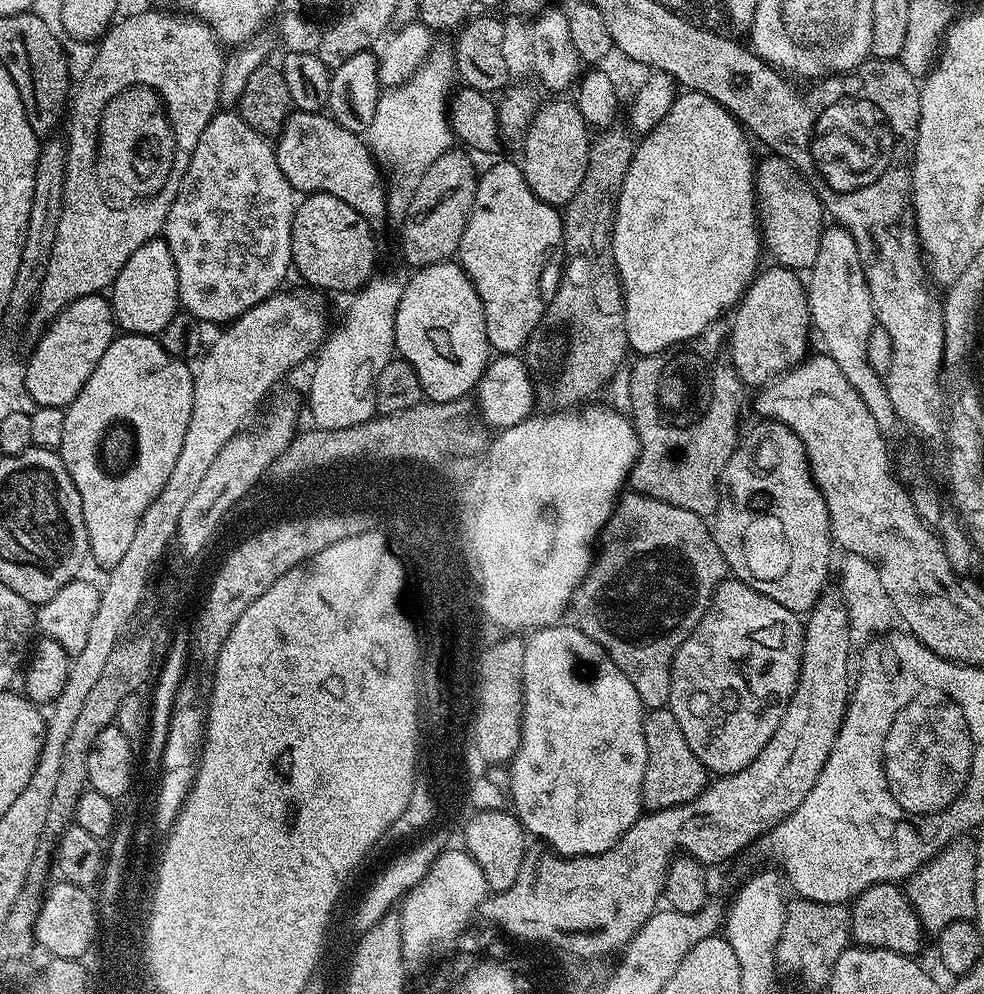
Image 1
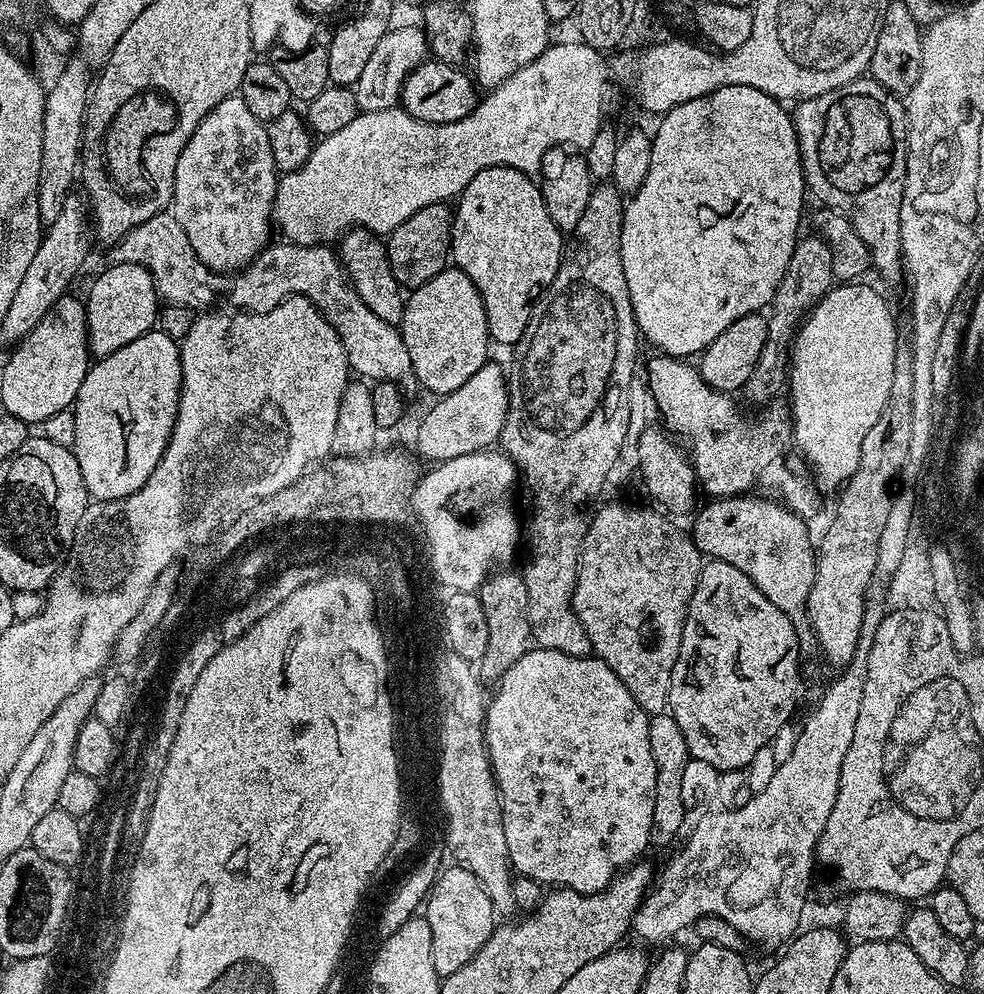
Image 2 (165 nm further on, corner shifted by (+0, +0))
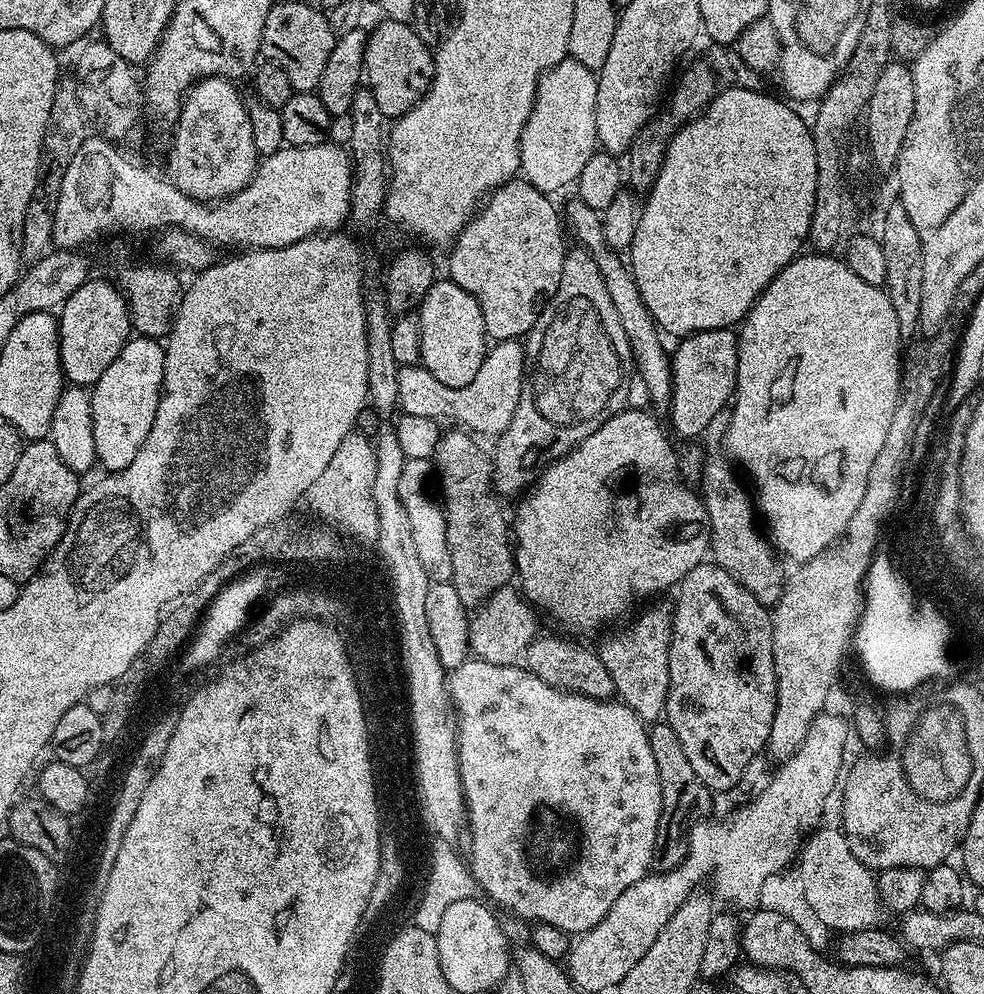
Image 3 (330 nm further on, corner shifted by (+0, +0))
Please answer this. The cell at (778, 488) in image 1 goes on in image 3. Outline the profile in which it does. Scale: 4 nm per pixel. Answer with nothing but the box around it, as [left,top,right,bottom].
[510,408,706,634]

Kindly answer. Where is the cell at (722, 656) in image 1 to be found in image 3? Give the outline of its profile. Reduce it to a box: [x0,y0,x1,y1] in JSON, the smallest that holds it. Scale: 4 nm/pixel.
[664,562,776,793]

